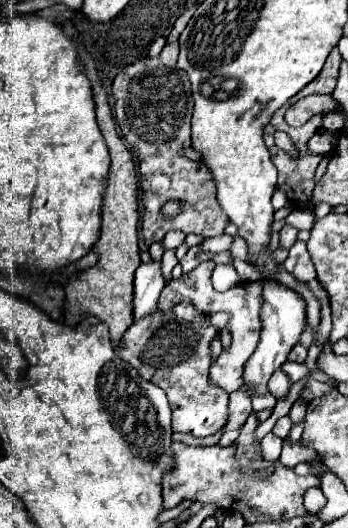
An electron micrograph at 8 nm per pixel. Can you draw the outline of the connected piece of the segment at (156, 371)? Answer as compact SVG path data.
M190 300L176 304L170 310L156 310L132 324L116 352L130 366L138 366L142 378L160 386L172 408L174 432L186 432L198 438L216 434L228 422L228 394L210 384L208 368L212 364L210 344L218 330L210 324L208 316L196 310Z

